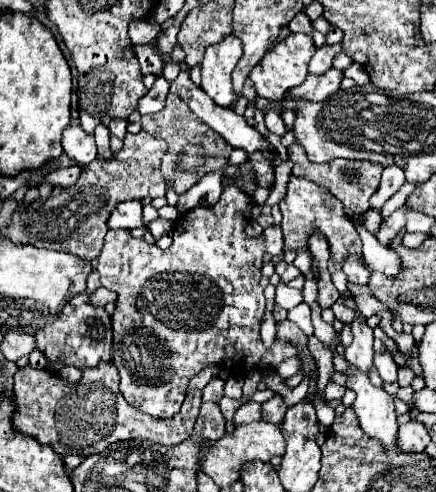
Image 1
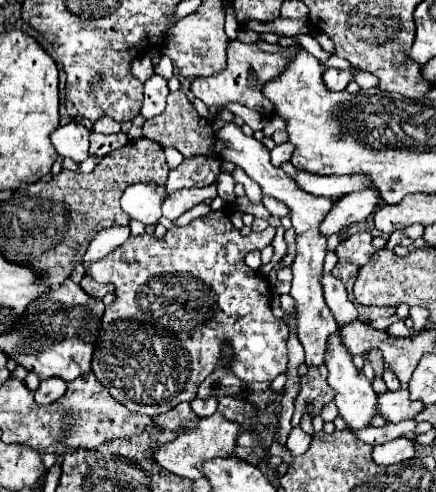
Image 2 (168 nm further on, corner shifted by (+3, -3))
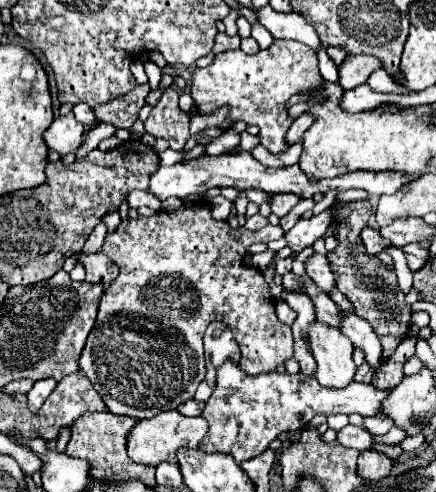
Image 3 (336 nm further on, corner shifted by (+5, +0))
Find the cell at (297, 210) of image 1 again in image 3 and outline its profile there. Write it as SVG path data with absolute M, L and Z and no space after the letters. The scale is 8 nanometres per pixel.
M248 189L246 193L248 193L248 199L252 203L256 203L256 205L264 205L264 203L270 205L272 203L272 193L264 193L260 189Z

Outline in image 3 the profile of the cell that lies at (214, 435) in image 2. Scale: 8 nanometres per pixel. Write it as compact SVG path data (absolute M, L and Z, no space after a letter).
M176 409L174 411L166 411L166 413L160 413L156 417L152 417L152 419L142 419L132 429L132 433L128 435L128 457L132 461L136 461L136 463L152 465L152 467L156 467L156 465L160 465L164 461L176 463L178 449L182 449L182 447L198 449L200 441L202 441L202 437L206 433L208 433L208 423L204 421L202 415L198 415L198 417L184 417Z

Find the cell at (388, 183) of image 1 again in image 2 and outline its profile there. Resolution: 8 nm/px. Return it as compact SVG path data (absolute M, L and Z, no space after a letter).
M354 192L350 196L342 196L342 200L336 202L336 206L330 210L330 214L320 224L322 236L338 234L342 228L348 228L350 224L364 222L378 204L378 192Z

